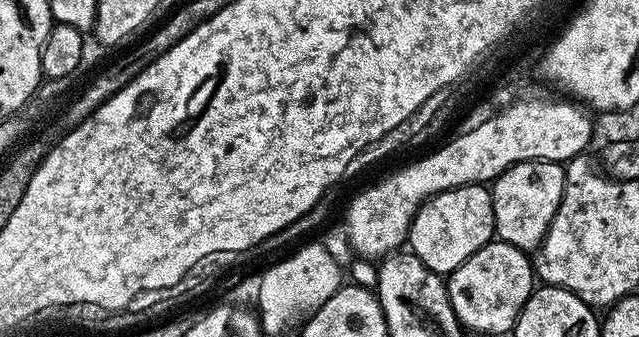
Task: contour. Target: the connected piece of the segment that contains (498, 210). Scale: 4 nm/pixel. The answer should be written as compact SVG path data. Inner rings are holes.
M526 160L509 166L490 185L495 236L531 254L543 243L563 197L564 165L553 160Z

